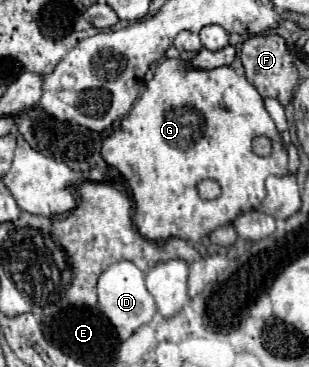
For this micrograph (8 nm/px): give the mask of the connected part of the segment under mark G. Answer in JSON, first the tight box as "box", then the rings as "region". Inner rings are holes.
{"box":[102,58,288,246],"region":[[[166,58],[154,70],[154,78],[146,84],[132,110],[122,118],[120,128],[104,138],[102,156],[106,164],[114,166],[132,190],[134,200],[134,226],[146,238],[154,242],[166,242],[170,238],[186,240],[190,246],[202,244],[202,240],[216,228],[228,226],[244,212],[256,210],[266,196],[264,180],[268,176],[286,176],[288,152],[284,154],[282,134],[264,108],[258,90],[230,66],[216,70],[188,68],[184,60]],[[268,136],[272,140],[270,156],[256,156],[252,152],[252,138]],[[204,178],[212,178],[220,184],[222,194],[216,200],[202,200],[196,184]]]}

